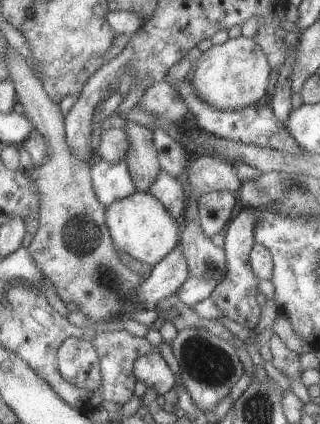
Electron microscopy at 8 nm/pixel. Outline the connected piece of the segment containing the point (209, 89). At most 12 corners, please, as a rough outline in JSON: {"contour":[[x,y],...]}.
{"contour":[[242,35],[203,51],[190,83],[216,109],[266,95],[271,67]]}

